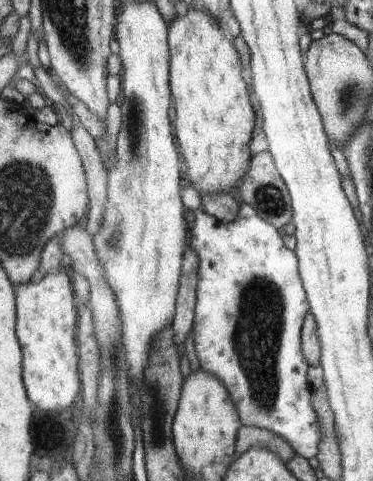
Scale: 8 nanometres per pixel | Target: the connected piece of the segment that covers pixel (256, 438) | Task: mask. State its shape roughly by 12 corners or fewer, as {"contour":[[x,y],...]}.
{"contour":[[253,426],[237,430],[234,459],[251,448],[272,451],[285,463],[296,454],[276,433]]}

